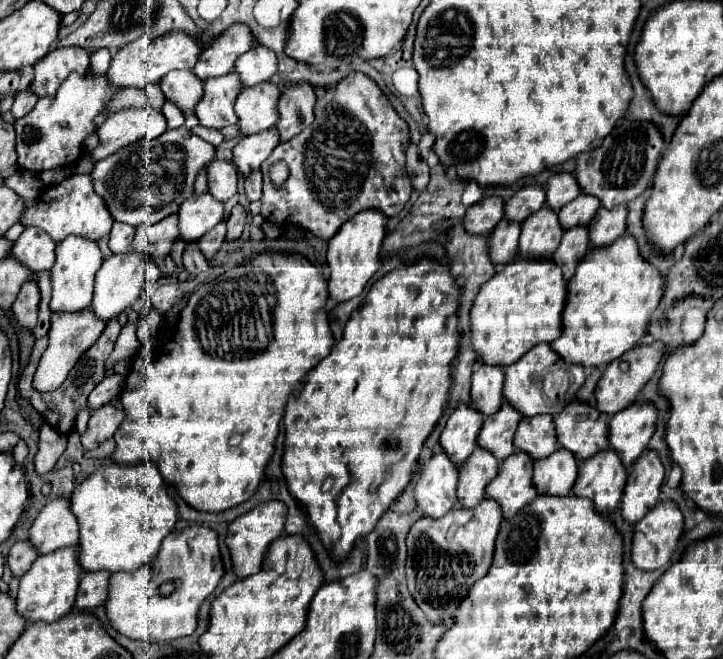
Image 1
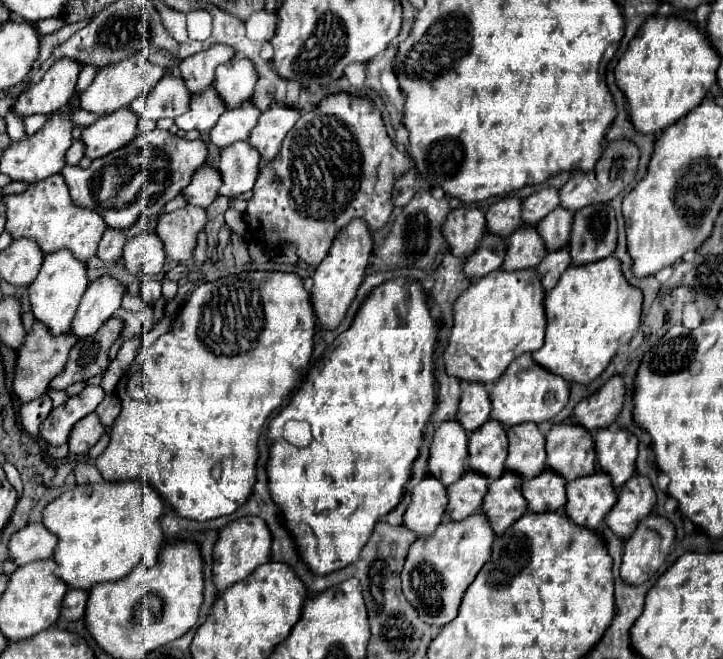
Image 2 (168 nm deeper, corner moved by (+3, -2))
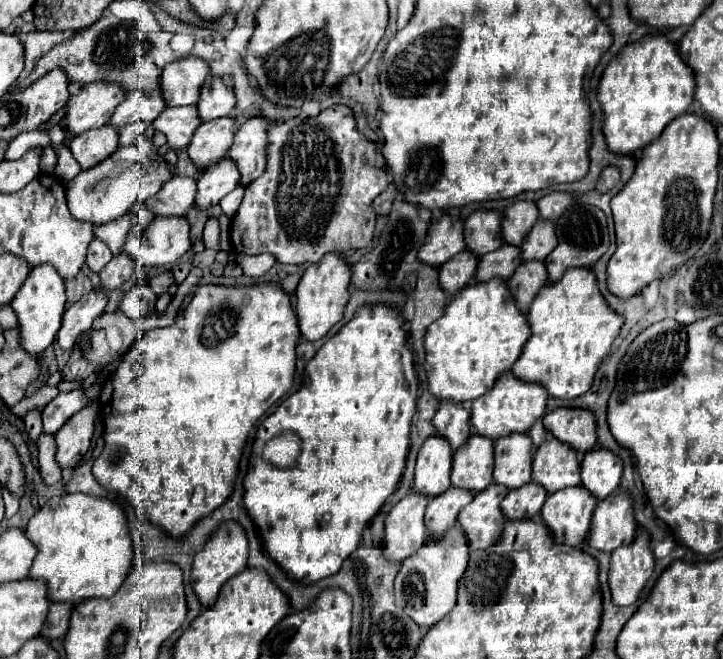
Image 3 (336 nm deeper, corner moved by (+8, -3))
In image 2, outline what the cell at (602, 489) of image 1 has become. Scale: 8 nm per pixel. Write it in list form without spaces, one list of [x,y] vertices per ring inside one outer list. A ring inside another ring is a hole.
[[[595,472],[593,476],[583,476],[581,480],[573,480],[567,484],[567,518],[587,530],[595,530],[597,524],[609,514],[617,500],[617,492],[611,484],[611,478],[603,472]]]

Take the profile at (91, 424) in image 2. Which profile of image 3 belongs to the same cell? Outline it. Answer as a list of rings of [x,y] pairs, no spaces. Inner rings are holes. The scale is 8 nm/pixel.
[[[98,403],[86,405],[74,417],[70,417],[56,437],[56,461],[60,467],[74,467],[76,461],[88,451],[94,433],[94,421],[98,415]]]

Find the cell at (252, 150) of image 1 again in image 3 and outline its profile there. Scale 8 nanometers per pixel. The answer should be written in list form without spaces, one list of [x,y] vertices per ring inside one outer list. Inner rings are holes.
[[[224,157],[224,161],[212,165],[212,169],[206,169],[198,179],[196,205],[200,209],[208,209],[220,203],[220,199],[230,191],[234,191],[238,185],[240,185],[240,171],[236,169],[236,163],[230,157]]]

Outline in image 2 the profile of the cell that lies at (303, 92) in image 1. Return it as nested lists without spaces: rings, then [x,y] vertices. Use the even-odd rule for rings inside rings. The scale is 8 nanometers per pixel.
[[[271,104],[271,108],[259,116],[247,142],[259,152],[261,166],[271,162],[279,154],[285,134],[289,132],[289,128],[293,128],[299,116],[301,114],[297,110],[279,104]]]

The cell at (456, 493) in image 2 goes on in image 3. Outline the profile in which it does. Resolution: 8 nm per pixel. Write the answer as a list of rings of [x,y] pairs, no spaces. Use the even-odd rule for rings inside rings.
[[[450,487],[440,497],[432,497],[426,509],[426,527],[430,537],[442,537],[446,529],[456,525],[458,513],[464,505],[474,499],[474,493],[464,493],[464,489]]]

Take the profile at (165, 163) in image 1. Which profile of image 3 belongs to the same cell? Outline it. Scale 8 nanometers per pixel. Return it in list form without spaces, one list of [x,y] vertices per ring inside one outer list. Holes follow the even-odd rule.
[[[144,139],[138,141],[136,145],[118,147],[118,151],[112,153],[108,159],[76,175],[66,185],[66,199],[72,217],[94,223],[98,227],[126,215],[136,203],[156,195],[164,187],[164,181],[170,181],[174,173],[166,163],[166,159],[154,157],[150,153],[158,153],[154,141]]]

